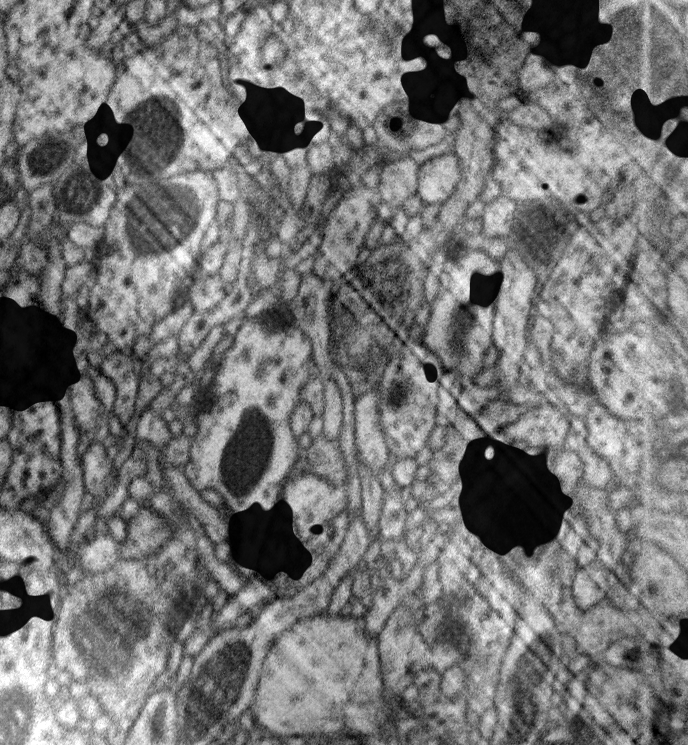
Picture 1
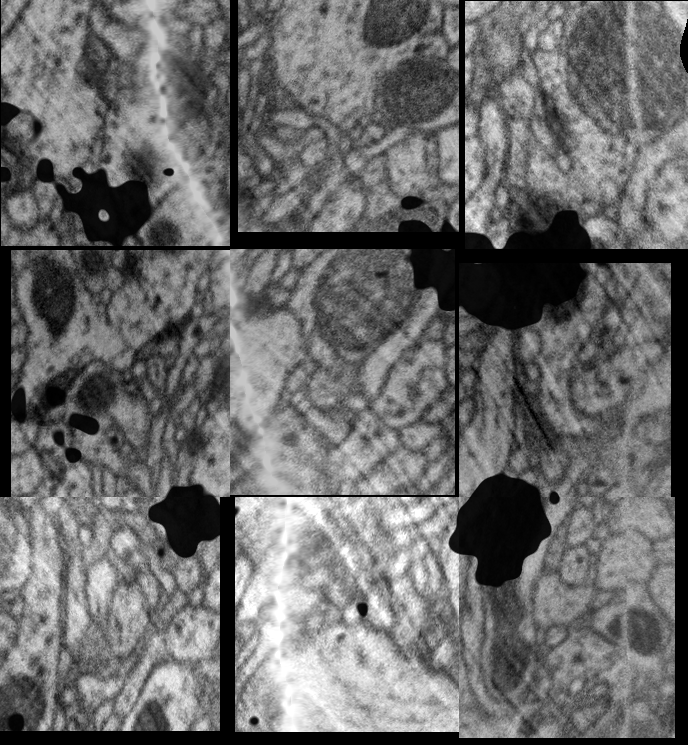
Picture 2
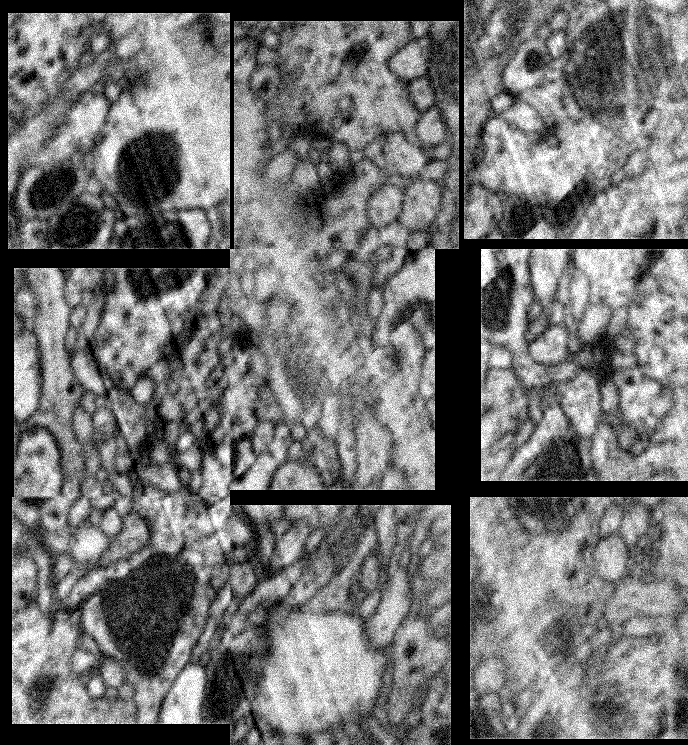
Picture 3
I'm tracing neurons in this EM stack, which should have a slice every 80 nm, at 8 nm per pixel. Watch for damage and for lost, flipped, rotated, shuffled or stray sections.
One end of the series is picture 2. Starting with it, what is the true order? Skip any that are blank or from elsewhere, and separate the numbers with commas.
2, 1, 3

